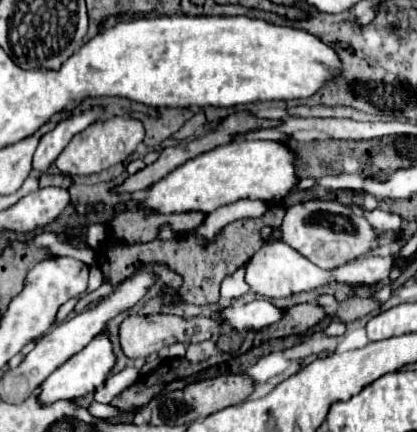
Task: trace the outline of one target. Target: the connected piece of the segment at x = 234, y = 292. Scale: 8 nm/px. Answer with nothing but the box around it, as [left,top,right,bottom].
[223,265,251,301]

